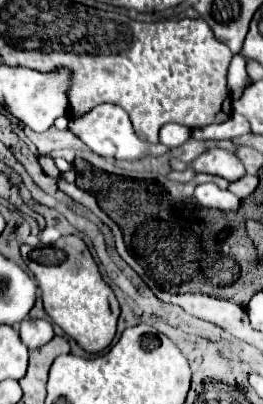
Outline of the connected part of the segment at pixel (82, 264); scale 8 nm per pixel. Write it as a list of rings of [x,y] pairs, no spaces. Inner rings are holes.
[[[61,236],[49,246],[21,246],[21,258],[33,276],[39,282],[41,298],[49,318],[85,352],[105,350],[113,336],[119,318],[119,304],[105,280],[99,274],[99,268],[83,242],[81,236]]]

